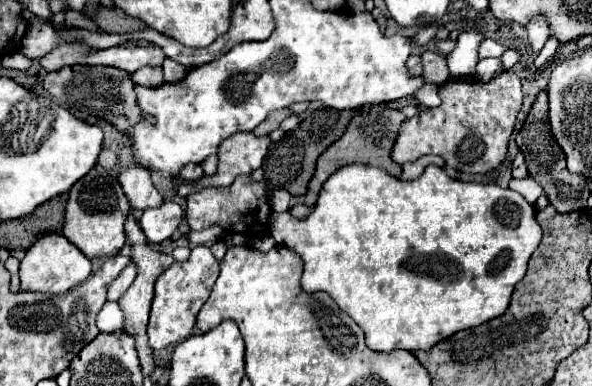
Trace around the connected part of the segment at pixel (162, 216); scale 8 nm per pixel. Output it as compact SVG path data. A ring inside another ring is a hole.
M168 201L168 203L162 203L158 209L146 209L140 219L140 227L150 243L160 245L162 241L172 237L182 217L184 217L182 207L178 203Z

